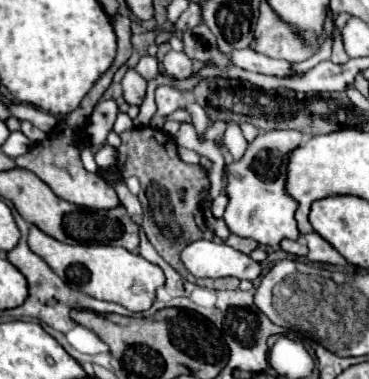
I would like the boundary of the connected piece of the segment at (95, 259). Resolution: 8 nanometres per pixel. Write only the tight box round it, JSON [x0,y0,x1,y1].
[28,227,164,313]

